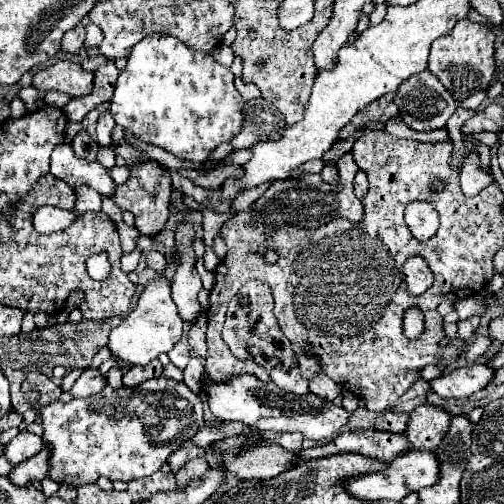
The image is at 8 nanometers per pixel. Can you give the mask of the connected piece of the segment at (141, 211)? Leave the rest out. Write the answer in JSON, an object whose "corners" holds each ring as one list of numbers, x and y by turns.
{"corners":[[141,160,129,166,129,180,125,184,115,186,113,202,121,210,127,210,135,216,135,228,143,234,161,232,169,218,169,196,171,196,171,176,169,168,159,164,157,160]]}

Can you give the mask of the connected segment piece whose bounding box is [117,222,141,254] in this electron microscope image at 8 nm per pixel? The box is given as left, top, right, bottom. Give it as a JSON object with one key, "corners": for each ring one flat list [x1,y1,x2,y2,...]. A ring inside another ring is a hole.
{"corners":[[121,222,121,224,117,224,117,230,119,230,119,238,123,240,121,246,123,246,123,252,125,252,125,254,131,252,133,248,137,248,135,242,137,242,137,238,139,238,141,234,139,234,135,228,129,228,129,226,125,226,125,224],[129,248,131,248,131,250,129,250]]}

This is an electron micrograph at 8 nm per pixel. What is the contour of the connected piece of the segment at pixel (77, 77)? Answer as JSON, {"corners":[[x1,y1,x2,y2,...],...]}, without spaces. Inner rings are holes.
{"corners":[[57,62,49,68,39,70,33,76,33,88,49,92,65,92,69,96,85,96,89,94,93,84,93,74,85,72,79,64,73,62]]}

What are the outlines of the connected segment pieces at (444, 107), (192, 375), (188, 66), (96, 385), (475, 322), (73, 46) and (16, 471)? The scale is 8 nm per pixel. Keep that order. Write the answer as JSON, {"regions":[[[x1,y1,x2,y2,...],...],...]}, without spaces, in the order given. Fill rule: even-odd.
{"regions":[[[423,70,421,74,417,74,417,76,407,78,405,82,401,82,401,86,399,86,393,102,397,102,403,122,405,122,411,130,417,130,417,132,443,128,443,126,447,124,447,120,453,116,455,108,457,108,457,102,455,102,453,96,449,94,449,90,447,90,429,70]],[[191,356,191,360,189,360,187,368,183,370,183,374,185,374,183,382,185,382,193,392,197,392,197,394,201,394,201,388,197,386,197,378,201,378,201,374,205,372,205,364,203,364,203,362,205,362,203,358]],[[151,34,131,48,127,64,115,84,111,114,119,126,139,140,161,146,183,160,205,162,215,146,229,142,239,132,243,122,243,98,233,86,231,70,217,64,211,54,191,50,171,34]],[[87,368,77,382,71,386,69,394,73,398,87,398,91,394,97,394,97,390,101,390,101,386,105,386,105,376,101,376,95,368]],[[473,316,473,318,467,318,463,322,457,322,457,326,459,326,459,338,465,342,465,346,473,338,473,334,475,334,475,330,479,326,479,320,481,320,479,316]],[[79,24,79,26,75,26,75,28,71,28,71,30,65,32,63,42,61,42,61,50,75,54,75,52,81,50,83,40,85,40,85,26]],[[41,450,33,458,13,466,13,470,9,472,11,484,23,488,23,486,29,486,31,482,39,482,39,480,47,478,47,472,49,472,47,460,49,460,49,454,45,454,45,450]]]}

